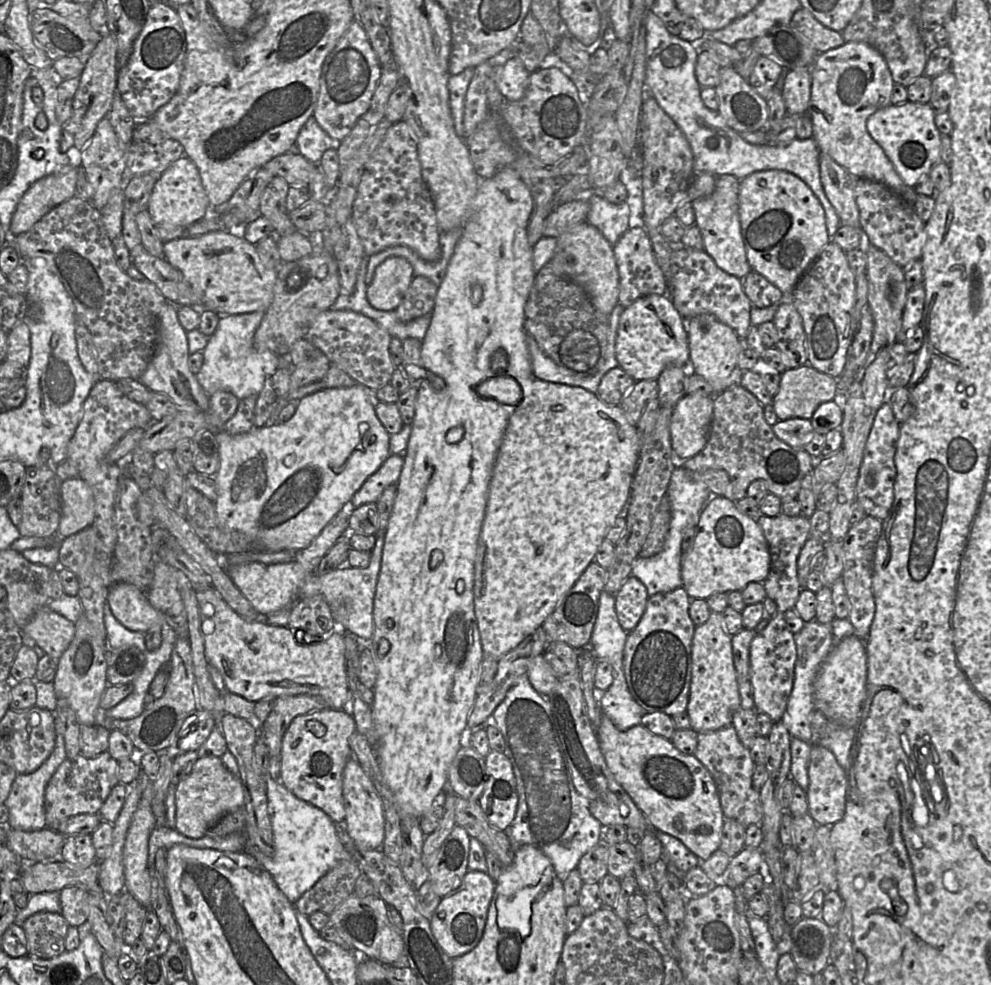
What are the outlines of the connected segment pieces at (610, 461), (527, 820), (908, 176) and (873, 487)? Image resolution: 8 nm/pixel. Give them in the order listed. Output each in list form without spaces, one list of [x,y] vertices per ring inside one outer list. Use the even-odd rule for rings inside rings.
[[[518,378],[522,389],[496,390],[510,400],[505,405],[516,405],[509,418],[503,440],[493,467],[489,485],[485,516],[480,532],[474,571],[474,606],[485,655],[500,659],[516,648],[526,637],[541,627],[554,612],[562,597],[574,586],[586,568],[594,561],[595,555],[606,538],[606,534],[619,516],[630,494],[631,484],[639,461],[642,443],[637,427],[632,425],[621,406],[604,403],[599,396],[582,388],[561,383],[542,381],[537,378]]]
[[[522,675],[516,679],[514,685],[507,692],[504,700],[497,706],[495,711],[492,714],[491,722],[499,728],[501,731],[504,740],[505,740],[505,752],[503,752],[511,761],[514,774],[516,777],[517,783],[517,792],[518,792],[518,808],[516,812],[516,816],[512,822],[512,824],[508,827],[508,829],[504,830],[511,843],[515,848],[520,847],[522,845],[532,845],[539,850],[541,850],[546,856],[551,860],[554,870],[556,872],[557,877],[564,881],[569,873],[578,867],[578,864],[581,858],[593,847],[597,846],[600,843],[603,843],[603,831],[604,827],[602,824],[591,814],[588,803],[584,797],[582,797],[575,789],[572,779],[570,776],[569,769],[567,767],[567,762],[565,761],[564,752],[562,750],[562,746],[555,729],[552,710],[550,708],[550,704],[546,697],[541,696],[531,685],[529,679],[526,675]]]
[[[906,101],[877,110],[867,120],[867,131],[882,147],[896,172],[910,187],[941,161],[941,133],[935,124],[935,109],[929,103]]]
[[[884,402],[877,411],[870,430],[856,485],[856,501],[862,505],[867,516],[880,521],[888,517],[894,500],[896,479],[894,457],[899,435],[900,424],[896,421],[890,404]]]

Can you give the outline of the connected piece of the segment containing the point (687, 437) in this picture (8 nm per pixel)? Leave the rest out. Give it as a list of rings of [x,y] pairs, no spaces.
[[[686,394],[673,409],[670,423],[671,445],[678,461],[701,452],[708,440],[713,419],[712,397]]]

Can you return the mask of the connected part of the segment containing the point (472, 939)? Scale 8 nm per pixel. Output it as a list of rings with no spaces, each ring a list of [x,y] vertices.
[[[468,871],[454,892],[442,898],[430,918],[431,931],[444,952],[452,959],[474,949],[485,928],[490,903],[495,891],[495,881],[486,873]]]

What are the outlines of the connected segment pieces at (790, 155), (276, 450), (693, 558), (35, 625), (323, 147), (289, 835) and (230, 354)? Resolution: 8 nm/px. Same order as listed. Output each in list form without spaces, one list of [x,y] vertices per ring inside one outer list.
[[[652,11],[646,16],[646,95],[650,94],[657,101],[663,111],[676,123],[686,137],[694,157],[694,170],[697,172],[708,172],[715,176],[730,174],[737,179],[742,179],[747,175],[765,170],[784,170],[798,176],[813,191],[821,202],[826,220],[826,228],[829,236],[836,233],[841,225],[840,219],[834,207],[827,198],[820,179],[819,154],[820,150],[811,137],[801,140],[796,138],[786,145],[775,146],[770,144],[754,145],[748,143],[743,137],[727,125],[718,111],[709,110],[701,99],[702,87],[698,83],[695,75],[695,65],[699,54],[696,44],[680,39],[669,33],[664,23]]]
[[[355,383],[350,387],[322,389],[299,400],[294,415],[280,424],[266,424],[253,427],[250,431],[232,435],[224,429],[214,431],[219,449],[219,468],[214,475],[217,485],[216,517],[220,529],[225,532],[238,531],[248,536],[249,540],[268,551],[299,551],[306,548],[321,533],[323,528],[340,512],[349,508],[353,495],[366,479],[375,473],[390,455],[390,434],[387,432],[375,412],[372,393]]]
[[[711,496],[700,514],[693,546],[681,557],[682,587],[691,599],[707,600],[714,594],[742,591],[749,583],[763,583],[770,571],[771,557],[757,521],[743,515],[734,502]]]
[[[45,606],[22,629],[22,633],[26,640],[58,660],[75,636],[75,624]]]
[[[311,116],[301,128],[294,150],[313,164],[319,164],[323,153],[330,148],[337,149],[337,144]]]
[[[270,775],[266,776],[267,796],[268,796],[268,813],[272,826],[273,838],[275,842],[275,853],[269,857],[263,854],[249,839],[247,832],[231,833],[229,835],[220,837],[217,835],[206,834],[200,839],[192,839],[183,836],[176,829],[176,786],[170,783],[167,795],[165,798],[166,805],[166,827],[155,828],[148,841],[148,869],[151,874],[151,869],[155,868],[155,860],[157,850],[166,848],[167,850],[174,845],[183,844],[195,848],[215,849],[219,851],[229,852],[245,852],[253,856],[272,876],[274,882],[280,891],[294,904],[304,893],[310,890],[317,881],[323,877],[327,872],[336,867],[340,861],[344,859],[351,859],[352,855],[343,846],[338,837],[335,822],[324,813],[322,810],[314,807],[313,805],[297,798],[291,793],[282,783],[275,782]]]
[[[265,312],[222,315],[214,333],[209,337],[203,353],[203,364],[195,377],[203,390],[211,395],[216,391],[228,391],[240,401],[257,396],[268,377],[283,365],[283,359],[271,351],[258,352],[253,339]]]

